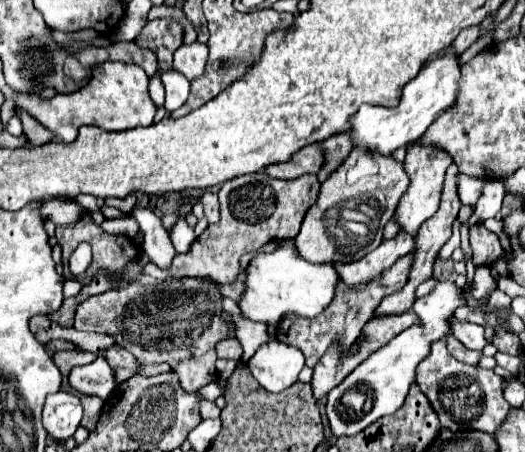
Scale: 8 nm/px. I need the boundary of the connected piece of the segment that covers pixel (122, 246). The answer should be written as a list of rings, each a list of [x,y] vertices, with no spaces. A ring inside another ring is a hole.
[[[90,218],[84,220],[84,222],[78,222],[76,226],[58,226],[56,228],[56,240],[58,244],[62,246],[62,264],[64,264],[64,278],[74,278],[68,270],[68,258],[70,254],[76,250],[78,244],[82,242],[88,242],[92,246],[92,264],[90,268],[82,274],[82,276],[76,276],[74,280],[78,282],[90,282],[92,280],[92,274],[98,274],[100,270],[108,270],[108,274],[116,276],[116,274],[122,274],[124,272],[124,266],[128,262],[132,262],[132,258],[138,258],[140,256],[140,246],[136,246],[136,242],[132,238],[126,238],[126,236],[112,236],[112,234],[106,234],[102,232],[100,226],[96,226]]]

